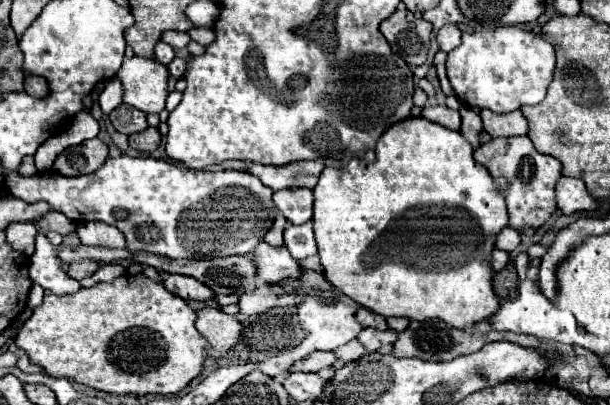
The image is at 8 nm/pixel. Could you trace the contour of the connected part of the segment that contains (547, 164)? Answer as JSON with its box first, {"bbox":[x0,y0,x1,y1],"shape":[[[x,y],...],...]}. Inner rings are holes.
{"bbox":[474,136,562,230],"shape":[[[528,136],[516,138],[492,138],[490,142],[482,144],[474,150],[474,160],[482,164],[494,180],[504,178],[506,186],[502,188],[502,196],[508,206],[508,226],[514,230],[522,230],[524,226],[540,228],[550,214],[556,210],[554,186],[556,180],[562,176],[562,164],[556,158],[540,154]]]}

